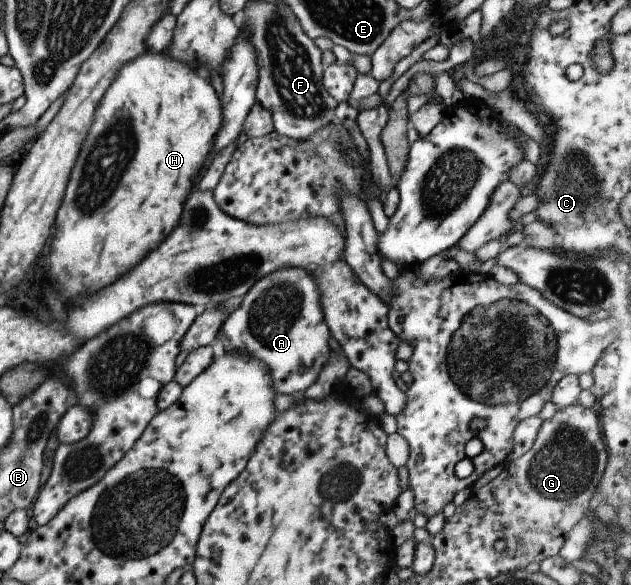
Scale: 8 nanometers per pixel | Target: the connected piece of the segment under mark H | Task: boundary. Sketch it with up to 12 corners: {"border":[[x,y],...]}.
{"border":[[145,52],[99,102],[43,266],[81,296],[179,220],[223,122]]}

